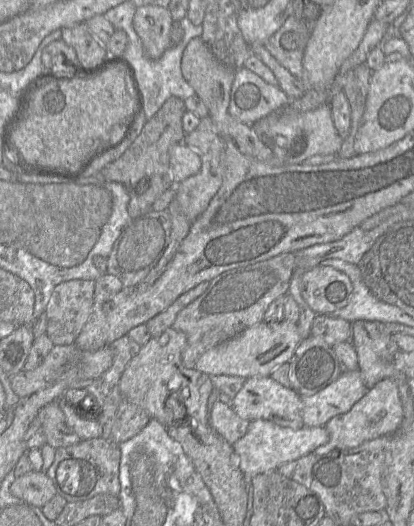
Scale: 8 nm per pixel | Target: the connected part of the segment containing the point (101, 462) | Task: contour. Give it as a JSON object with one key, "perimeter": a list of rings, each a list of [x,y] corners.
{"perimeter":[[[102,437],[81,440],[76,444],[57,448],[55,459],[46,474],[53,481],[57,494],[68,502],[87,500],[99,494],[119,496],[120,461],[119,444]]]}

